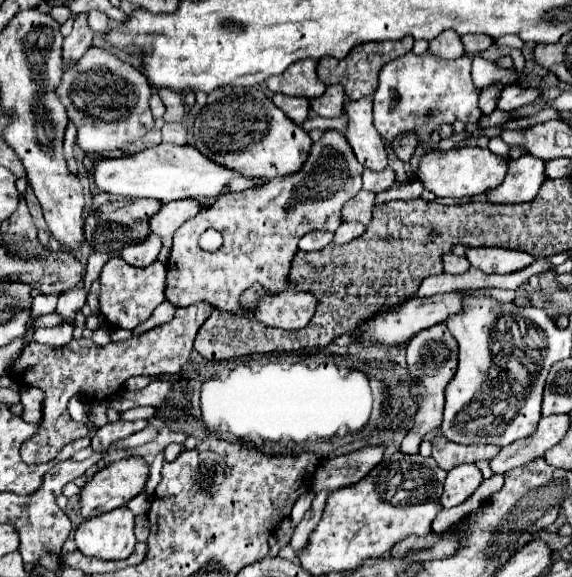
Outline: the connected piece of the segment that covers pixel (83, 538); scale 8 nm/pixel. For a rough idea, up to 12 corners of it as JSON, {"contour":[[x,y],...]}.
{"contour":[[116,508],[84,520],[78,550],[102,560],[128,558],[134,514]]}

